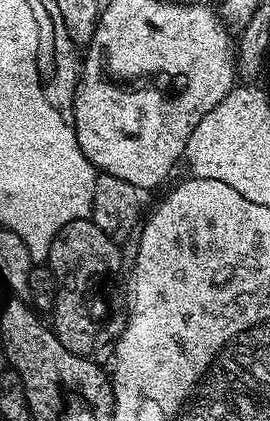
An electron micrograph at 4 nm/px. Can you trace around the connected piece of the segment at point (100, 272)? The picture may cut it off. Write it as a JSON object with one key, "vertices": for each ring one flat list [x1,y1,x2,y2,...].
{"vertices":[[90,218,70,222,52,243,46,264,56,274,58,291,50,327,66,350,78,356,91,357,96,348,96,335,108,312,101,290,106,276,120,268,120,248,121,245,106,238,106,234,102,234,100,227]]}

